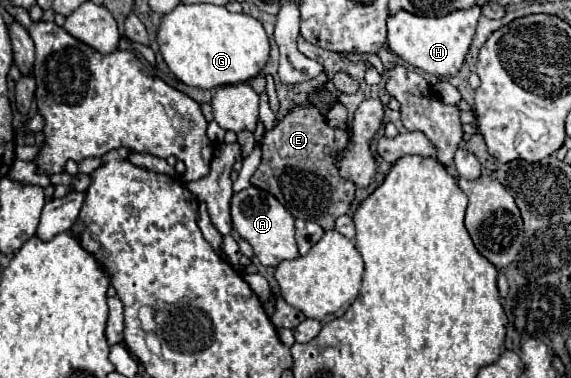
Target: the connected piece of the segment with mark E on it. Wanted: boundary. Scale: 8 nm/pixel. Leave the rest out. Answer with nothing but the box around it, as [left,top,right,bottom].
[251,104,355,230]

